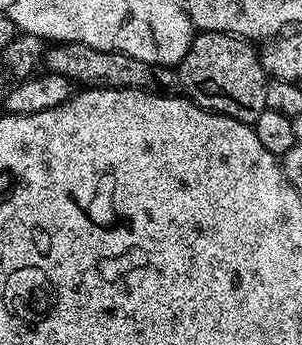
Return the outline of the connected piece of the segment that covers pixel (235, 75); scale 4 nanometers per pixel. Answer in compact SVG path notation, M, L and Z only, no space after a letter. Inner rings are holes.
M200 31L192 39L185 58L177 66L178 87L183 87L182 91L201 107L254 125L255 120L261 118L261 114L268 108L265 90L269 77L259 61L259 52L251 48L254 47L248 41L229 32Z

